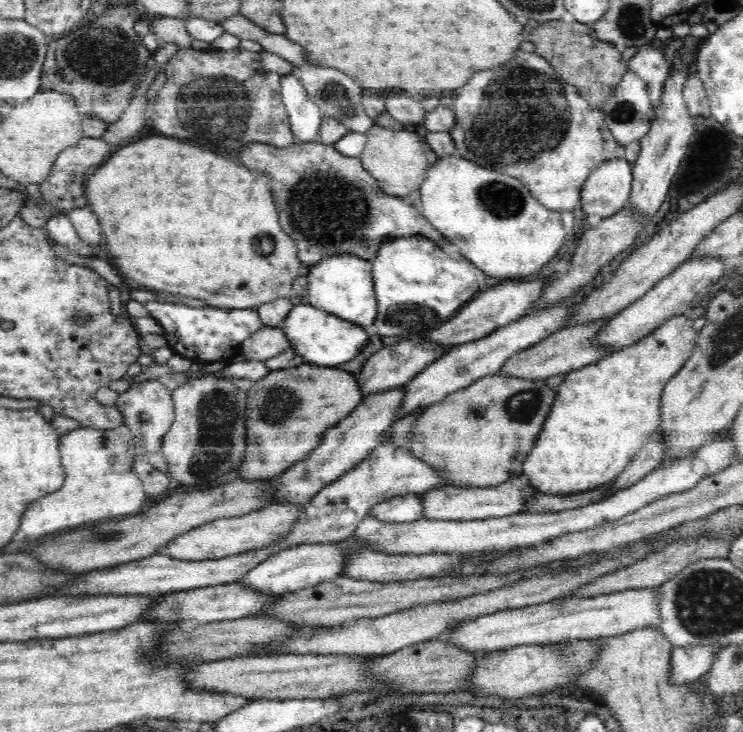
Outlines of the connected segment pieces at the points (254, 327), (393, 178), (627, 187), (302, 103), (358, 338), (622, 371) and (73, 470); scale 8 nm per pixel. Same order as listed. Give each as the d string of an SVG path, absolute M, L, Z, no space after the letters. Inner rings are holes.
M147 301L144 308L164 329L163 336L174 354L190 358L194 365L226 361L242 354L242 342L264 327L256 308L190 307L181 303Z
M376 124L372 125L370 130L366 130L365 135L367 142L359 159L363 167L375 178L378 186L380 186L386 194L403 198L407 198L414 190L419 190L429 168L428 160L422 149L422 137L413 131L408 131L408 129L392 130L390 128L382 128Z
M624 158L608 159L597 166L582 185L579 206L585 214L598 214L602 218L612 216L627 206L633 183L633 165Z
M282 75L280 87L292 133L302 142L316 142L324 117L322 111L308 97L300 79L294 75Z
M306 301L294 305L280 327L286 333L294 352L311 365L339 367L338 364L356 358L369 342L368 333L363 326L342 320L335 314L318 309Z
M676 315L665 320L657 329L651 333L633 342L630 346L621 348L616 352L611 352L602 357L594 364L573 370L567 373L562 384L557 388L556 400L546 416L546 422L542 426L541 434L538 435L534 449L527 454L525 464L523 465L523 475L526 476L530 484L539 492L548 495L574 495L586 492L599 487L601 484L614 481L622 472L633 462L635 454L638 453L642 446L651 442L654 433L660 430L660 406L662 406L662 392L666 383L683 367L685 362L690 358L694 350L694 342L696 342L698 331L692 327L692 320L684 317L684 315Z
M126 424L113 430L85 427L60 436L61 464L65 480L62 488L34 502L20 522L20 532L28 540L41 539L64 528L80 526L102 518L123 518L140 512L148 499L143 484L134 469L138 456L135 441Z

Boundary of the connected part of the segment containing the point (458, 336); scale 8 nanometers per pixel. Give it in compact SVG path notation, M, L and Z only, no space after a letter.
M547 279L524 282L503 280L500 284L492 284L482 289L471 301L462 306L455 316L450 316L439 328L430 330L424 339L438 343L444 348L454 348L454 346L484 338L487 334L524 317L532 310L540 300L546 282Z

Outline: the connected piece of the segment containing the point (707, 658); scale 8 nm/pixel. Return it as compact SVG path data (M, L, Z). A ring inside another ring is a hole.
M719 646L674 647L671 654L670 686L697 682L710 670Z

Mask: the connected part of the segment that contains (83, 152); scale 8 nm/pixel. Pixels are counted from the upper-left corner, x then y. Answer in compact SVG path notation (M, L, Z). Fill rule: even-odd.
M81 138L74 146L62 150L50 170L50 176L42 184L38 184L42 191L42 200L54 206L60 214L66 214L76 207L86 207L88 204L84 196L85 181L88 178L86 174L92 174L98 168L94 164L102 164L106 160L106 142L100 142L100 140Z

